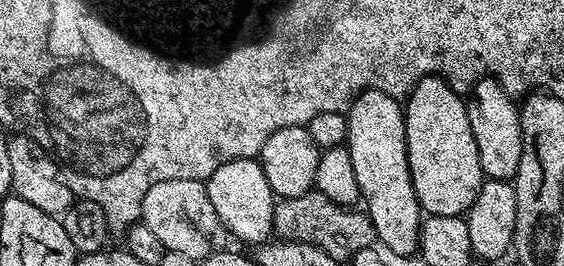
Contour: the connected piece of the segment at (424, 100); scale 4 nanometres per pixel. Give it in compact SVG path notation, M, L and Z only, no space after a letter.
M423 78L407 95L404 123L408 167L421 211L425 215L467 215L486 179L478 164L478 144L474 144L465 99L443 78Z

